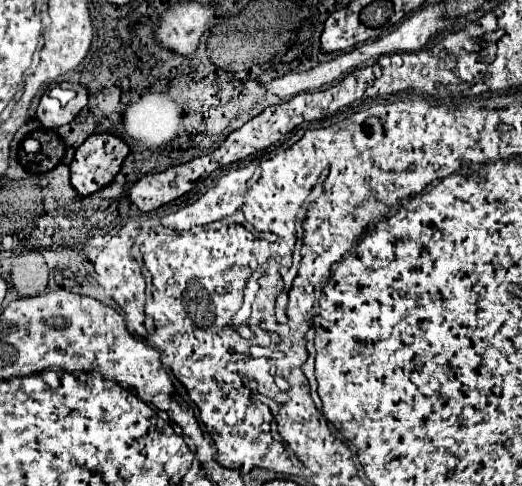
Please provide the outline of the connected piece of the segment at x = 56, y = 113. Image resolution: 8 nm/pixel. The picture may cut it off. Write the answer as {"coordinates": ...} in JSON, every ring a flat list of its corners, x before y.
{"coordinates":[[75,84,73,90,77,92,77,96,67,106,61,106,59,100,55,100,47,94,41,96,41,102,37,108,37,118,45,128,59,128,63,124,69,124,77,116,77,112,87,104,87,88,81,84]]}

